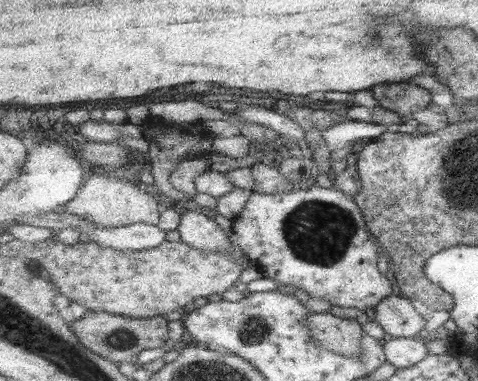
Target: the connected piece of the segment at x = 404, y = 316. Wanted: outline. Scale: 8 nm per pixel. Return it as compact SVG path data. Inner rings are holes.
M389 295L375 307L372 316L382 330L394 338L412 338L423 334L427 317L418 315L403 295Z

